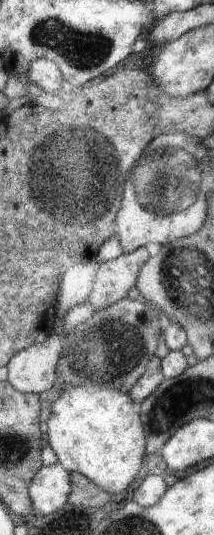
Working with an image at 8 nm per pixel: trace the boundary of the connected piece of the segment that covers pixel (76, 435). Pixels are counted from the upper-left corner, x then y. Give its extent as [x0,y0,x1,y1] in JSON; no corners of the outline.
[46,387,145,493]

